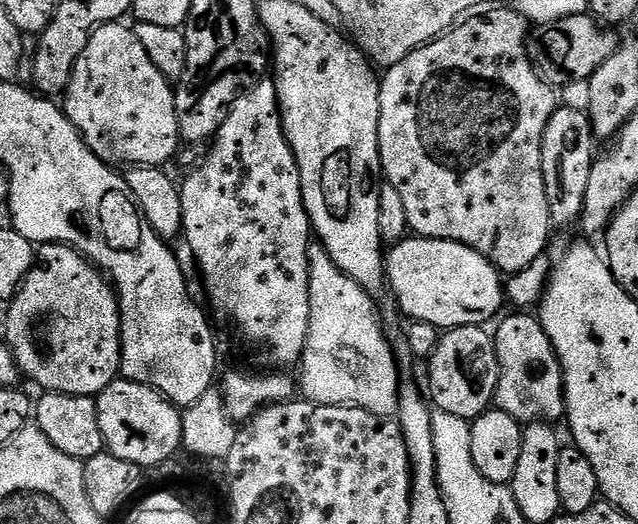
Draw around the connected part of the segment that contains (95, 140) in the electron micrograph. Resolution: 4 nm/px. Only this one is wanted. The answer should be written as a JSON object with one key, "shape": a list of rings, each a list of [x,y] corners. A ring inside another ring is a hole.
{"shape":[[[125,22],[104,23],[100,27],[95,27],[90,33],[90,40],[84,45],[84,53],[80,53],[80,57],[76,61],[74,71],[70,74],[70,83],[66,86],[64,92],[64,110],[68,118],[72,121],[72,125],[76,125],[76,129],[82,135],[82,139],[93,151],[96,157],[100,157],[105,163],[111,165],[119,165],[118,163],[126,163],[125,165],[137,165],[140,167],[162,167],[173,157],[178,151],[178,143],[180,144],[180,136],[178,133],[178,118],[176,117],[176,101],[174,100],[175,88],[172,86],[171,80],[164,77],[164,73],[160,73],[160,69],[156,69],[156,65],[152,65],[152,61],[148,57],[148,53],[144,53],[144,45],[140,45],[140,41],[134,36],[133,30]]]}

